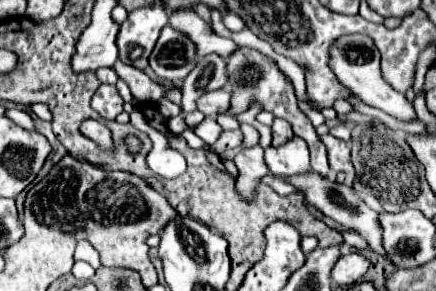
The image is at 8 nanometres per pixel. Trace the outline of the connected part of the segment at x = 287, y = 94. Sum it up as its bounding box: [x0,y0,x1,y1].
[227,48,329,178]

